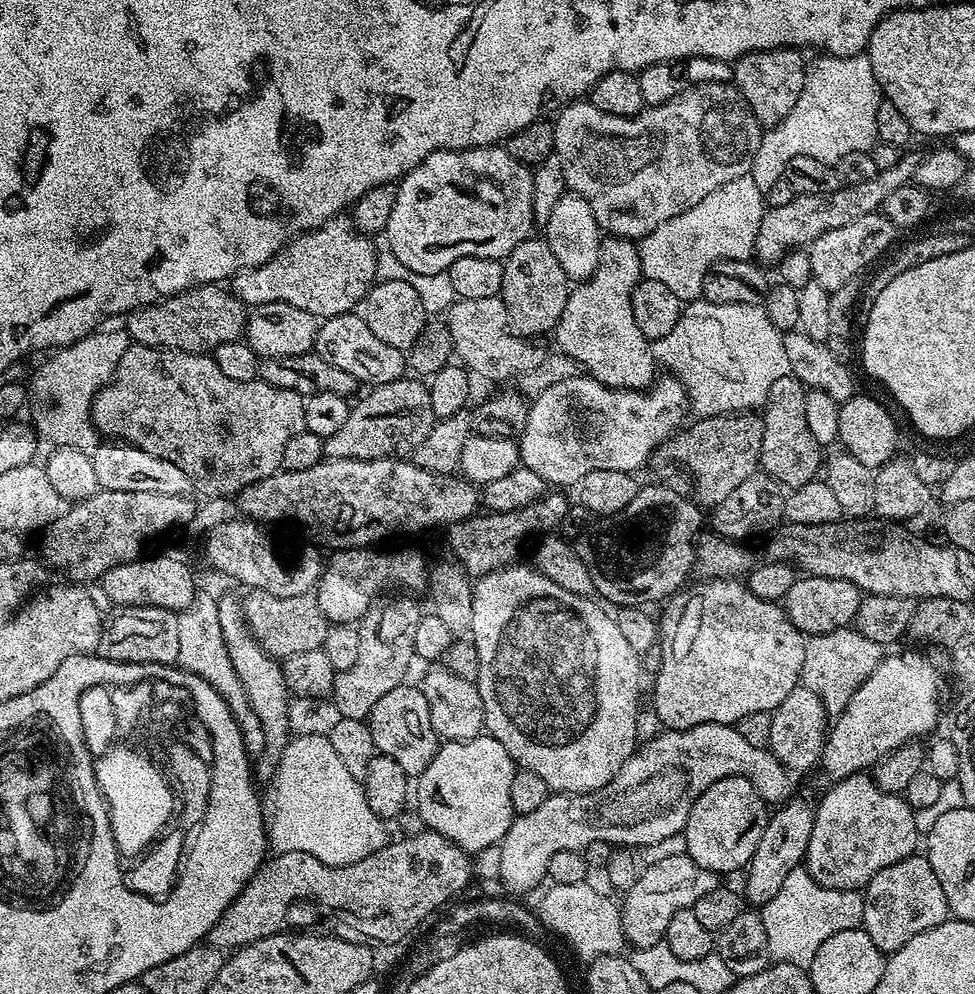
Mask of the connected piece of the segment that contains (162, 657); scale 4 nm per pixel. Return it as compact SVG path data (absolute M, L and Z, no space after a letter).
M158 606L117 607L112 617L107 617L101 630L98 654L107 660L122 662L142 662L152 664L173 664L179 661L178 615Z

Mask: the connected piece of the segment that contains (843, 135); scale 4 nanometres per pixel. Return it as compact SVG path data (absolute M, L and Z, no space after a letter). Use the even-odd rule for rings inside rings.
M820 54L817 57L813 64L811 61L805 67L802 94L798 94L798 102L794 102L794 110L790 110L790 114L786 114L782 122L778 122L761 135L750 173L761 190L774 186L774 182L778 182L783 177L790 158L798 158L798 154L818 158L818 162L835 166L838 158L843 158L846 154L854 154L854 150L871 152L872 147L878 143L877 113L882 101L882 93L874 78L874 66L870 66L870 58L866 54L858 56Z

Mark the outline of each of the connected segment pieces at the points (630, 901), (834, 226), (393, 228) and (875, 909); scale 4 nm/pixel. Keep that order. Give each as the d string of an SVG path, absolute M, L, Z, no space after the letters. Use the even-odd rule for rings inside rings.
M686 854L680 856L664 856L641 871L638 882L630 886L628 892L623 893L622 903L619 905L621 926L625 941L633 949L652 947L661 943L666 934L666 926L670 926L670 918L678 914L678 910L691 908L702 894L718 887L717 873L698 866Z
M901 155L900 161L890 170L877 172L870 182L858 182L858 186L849 184L834 190L834 194L797 194L794 202L786 206L768 208L764 213L762 222L758 228L758 238L756 239L755 259L761 265L779 265L780 259L793 250L803 249L818 239L826 230L838 230L838 226L847 226L849 222L858 222L866 214L877 211L881 203L886 200L887 195L893 190L898 190L898 186L909 183L915 177L917 157Z
M504 146L459 148L458 150L443 148L441 152L427 156L421 164L414 166L414 170L406 173L396 184L394 210L390 214L390 222L386 229L386 237L388 236L386 248L394 254L394 258L398 258L398 262L402 262L402 266L414 270L414 274L433 276L439 272L447 272L451 264L458 262L458 258L494 258L503 261L504 257L512 253L514 246L518 246L518 242L527 240L533 235L532 228L534 229L534 182L532 181L532 168L529 165L518 162L518 158L511 156L507 147Z
M913 854L878 870L863 889L864 918L862 926L866 934L878 946L878 950L891 954L906 946L910 938L930 930L949 919L950 913L942 882L934 874L927 855Z

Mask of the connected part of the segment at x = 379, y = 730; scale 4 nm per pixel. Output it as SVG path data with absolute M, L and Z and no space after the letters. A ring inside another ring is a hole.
M405 682L378 699L367 716L366 723L374 738L374 746L381 756L394 758L409 778L419 778L434 758L442 743L430 722L430 706L419 687Z

